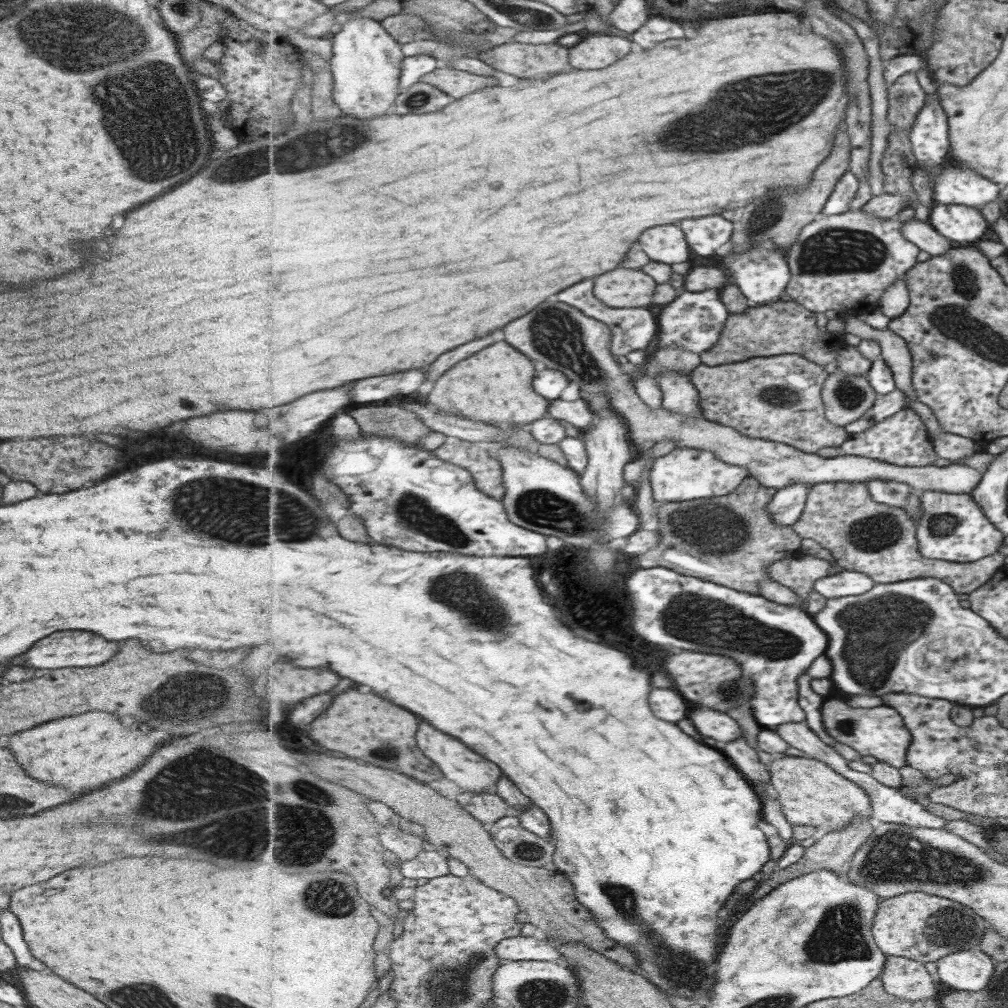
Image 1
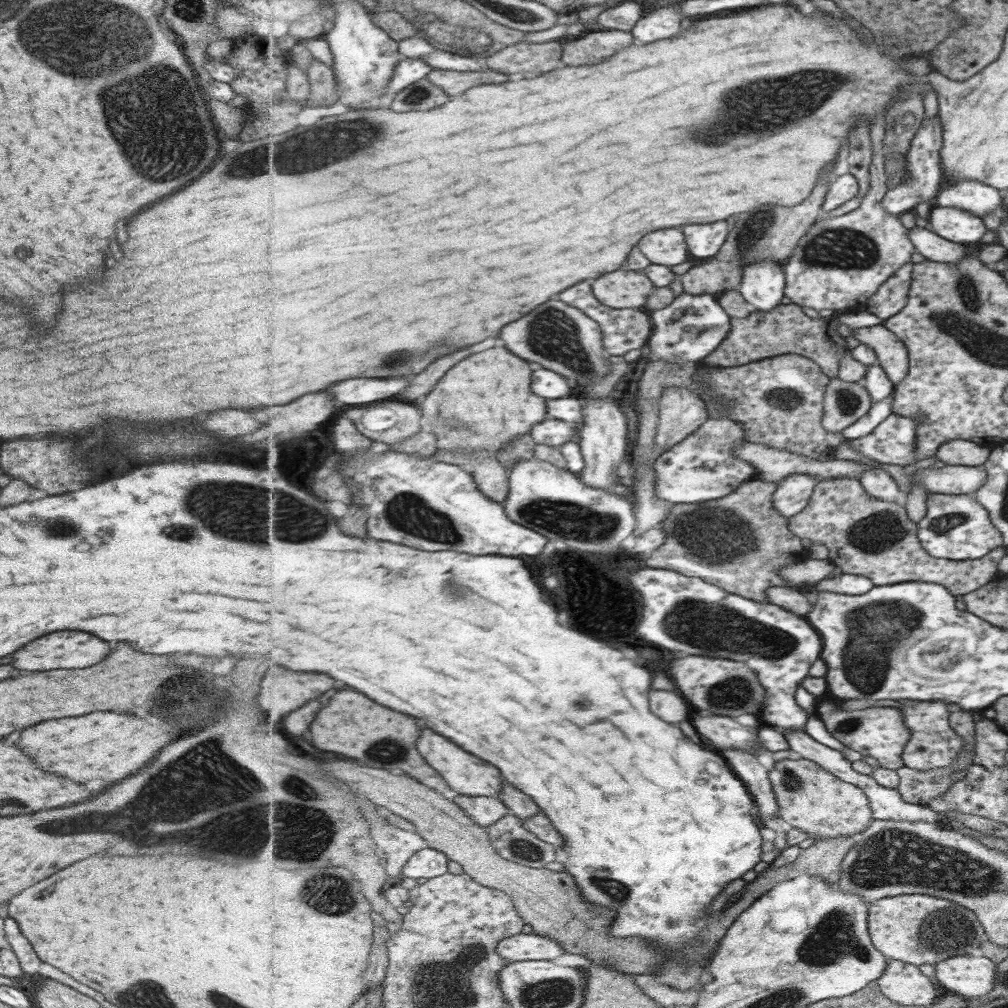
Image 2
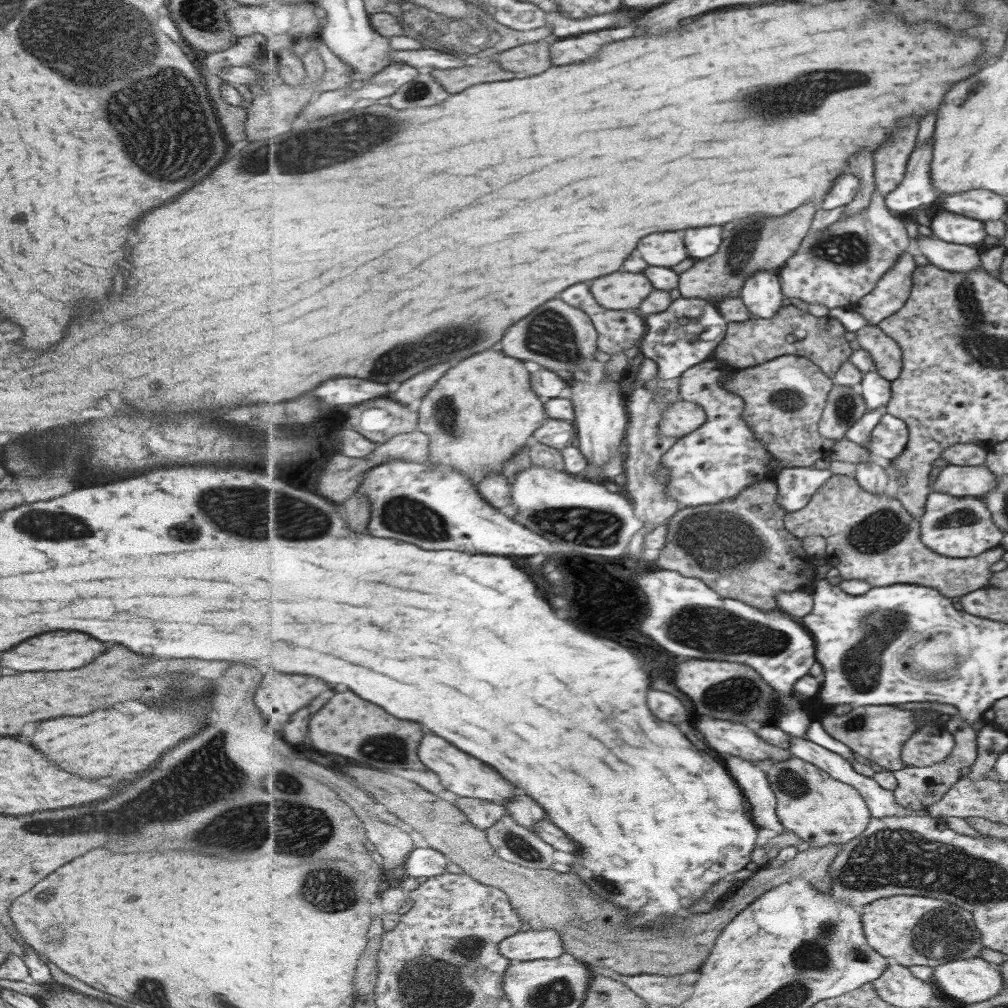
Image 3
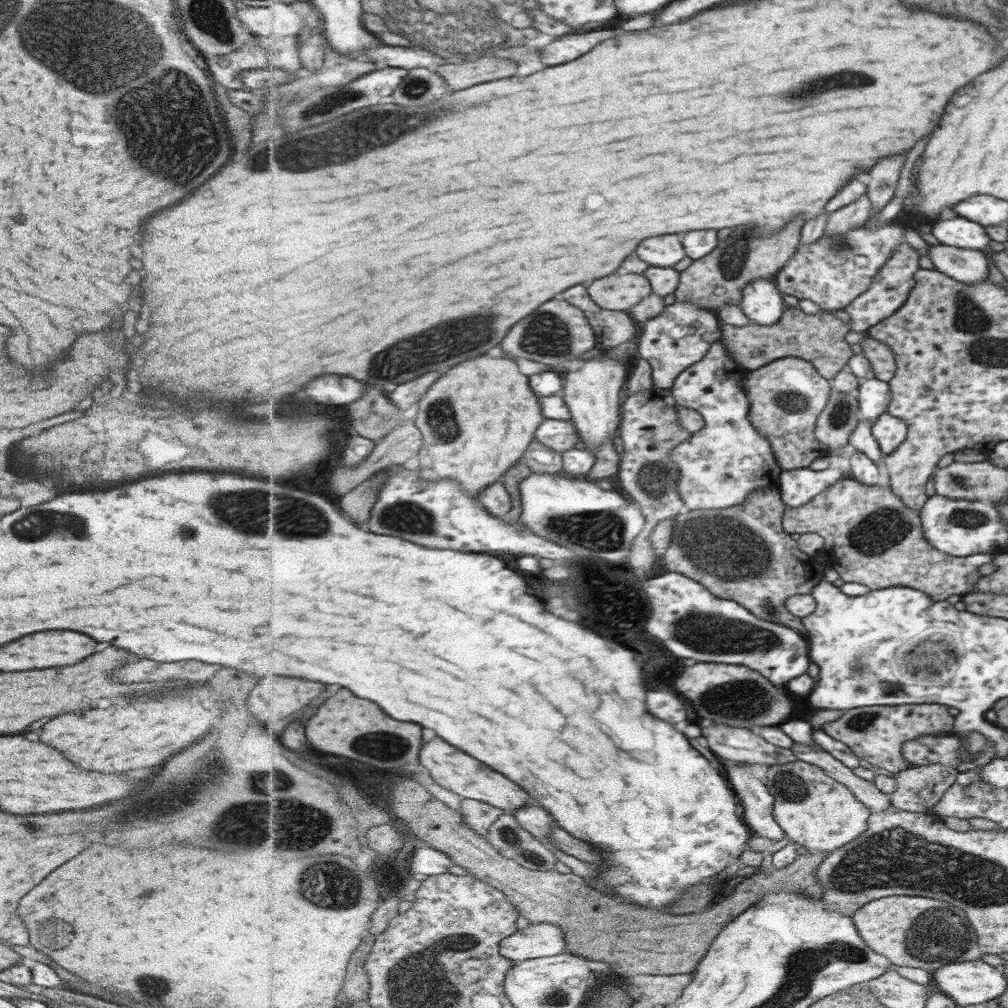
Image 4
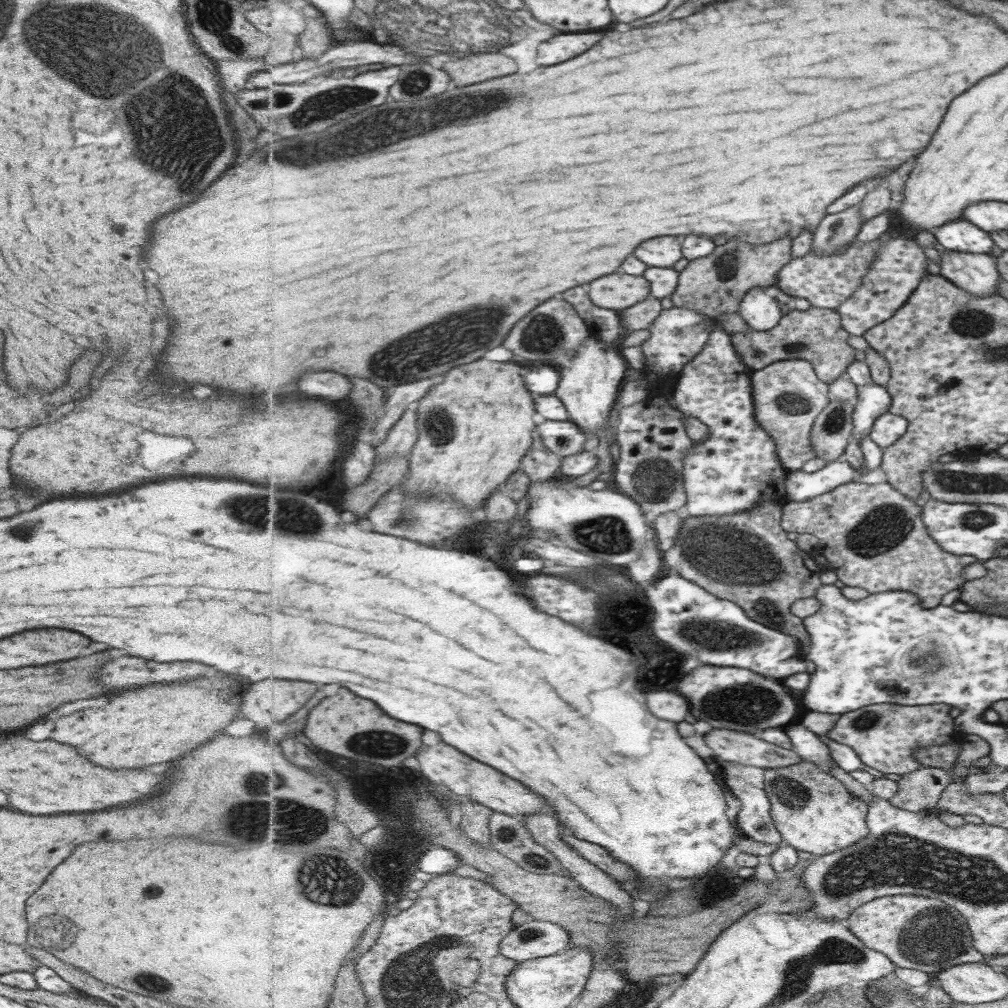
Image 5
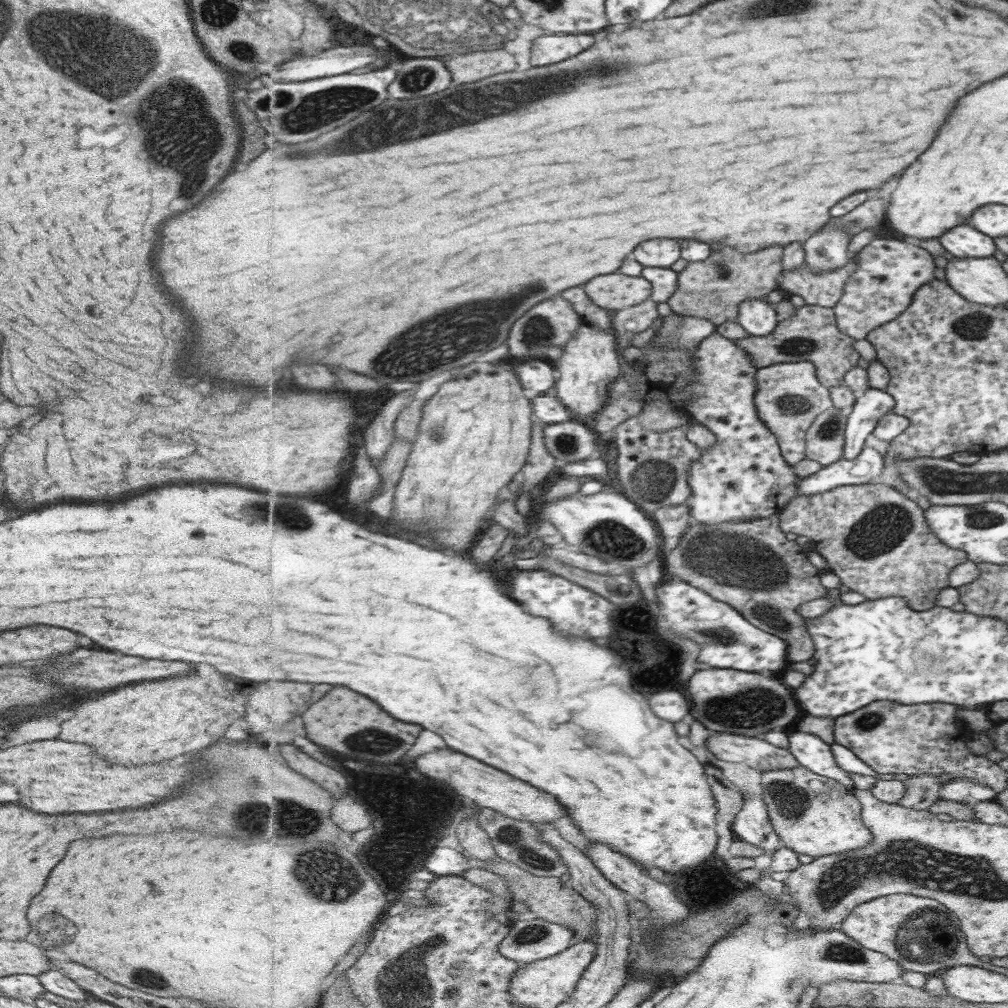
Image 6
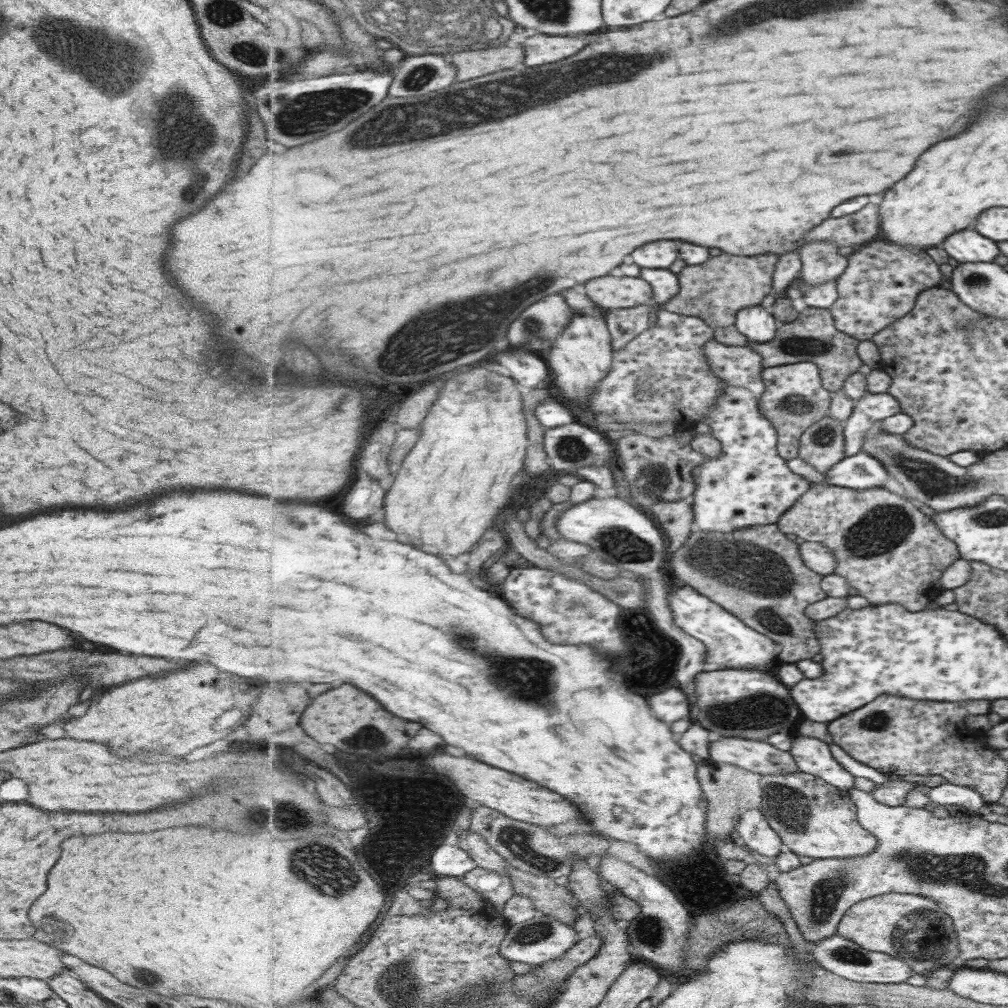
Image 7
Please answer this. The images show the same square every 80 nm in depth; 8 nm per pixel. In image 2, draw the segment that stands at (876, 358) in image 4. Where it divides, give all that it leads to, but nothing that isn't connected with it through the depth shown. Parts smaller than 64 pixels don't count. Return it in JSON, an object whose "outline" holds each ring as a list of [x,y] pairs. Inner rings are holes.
{"outline":[[[883,324],[856,328],[853,330],[853,336],[875,350],[880,366],[884,368],[896,385],[908,377],[910,371],[909,352],[905,343],[895,332]]]}

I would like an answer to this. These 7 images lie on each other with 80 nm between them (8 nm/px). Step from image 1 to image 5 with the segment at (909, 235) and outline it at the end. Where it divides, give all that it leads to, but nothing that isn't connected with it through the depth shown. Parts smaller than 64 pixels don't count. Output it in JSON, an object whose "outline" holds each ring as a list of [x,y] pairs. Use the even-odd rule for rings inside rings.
{"outline":[[[943,250],[939,254],[939,275],[975,297],[997,293],[999,274],[995,258],[988,254]]]}

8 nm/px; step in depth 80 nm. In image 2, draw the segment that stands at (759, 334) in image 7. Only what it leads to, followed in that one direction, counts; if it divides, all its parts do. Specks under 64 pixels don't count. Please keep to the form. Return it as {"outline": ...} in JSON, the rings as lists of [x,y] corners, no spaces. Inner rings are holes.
{"outline":[[[780,262],[749,263],[742,268],[743,282],[740,294],[757,310],[769,312],[781,305],[786,297],[787,276]]]}

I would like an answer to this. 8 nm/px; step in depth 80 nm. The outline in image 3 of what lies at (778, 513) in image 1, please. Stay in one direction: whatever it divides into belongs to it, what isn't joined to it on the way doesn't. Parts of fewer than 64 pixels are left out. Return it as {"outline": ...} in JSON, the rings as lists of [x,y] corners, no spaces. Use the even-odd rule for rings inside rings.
{"outline":[[[786,467],[775,480],[778,483],[779,504],[788,512],[805,508],[831,477],[829,469]]]}

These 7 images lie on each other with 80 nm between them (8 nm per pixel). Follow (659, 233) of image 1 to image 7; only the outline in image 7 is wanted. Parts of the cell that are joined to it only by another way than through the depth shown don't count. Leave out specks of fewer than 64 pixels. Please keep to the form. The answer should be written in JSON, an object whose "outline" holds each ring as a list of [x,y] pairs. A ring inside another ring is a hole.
{"outline":[[[663,240],[663,242],[651,242],[647,246],[641,246],[635,250],[633,262],[643,268],[669,268],[679,258],[681,240]]]}

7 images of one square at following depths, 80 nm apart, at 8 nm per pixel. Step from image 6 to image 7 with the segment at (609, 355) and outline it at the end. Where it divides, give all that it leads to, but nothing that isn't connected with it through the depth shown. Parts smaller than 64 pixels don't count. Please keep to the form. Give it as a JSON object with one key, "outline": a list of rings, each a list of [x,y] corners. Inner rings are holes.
{"outline":[[[574,310],[572,321],[563,334],[553,342],[547,355],[542,355],[553,376],[552,385],[565,397],[565,400],[577,402],[587,408],[596,386],[611,372],[614,365],[614,338],[606,318],[585,316],[582,311]]]}

